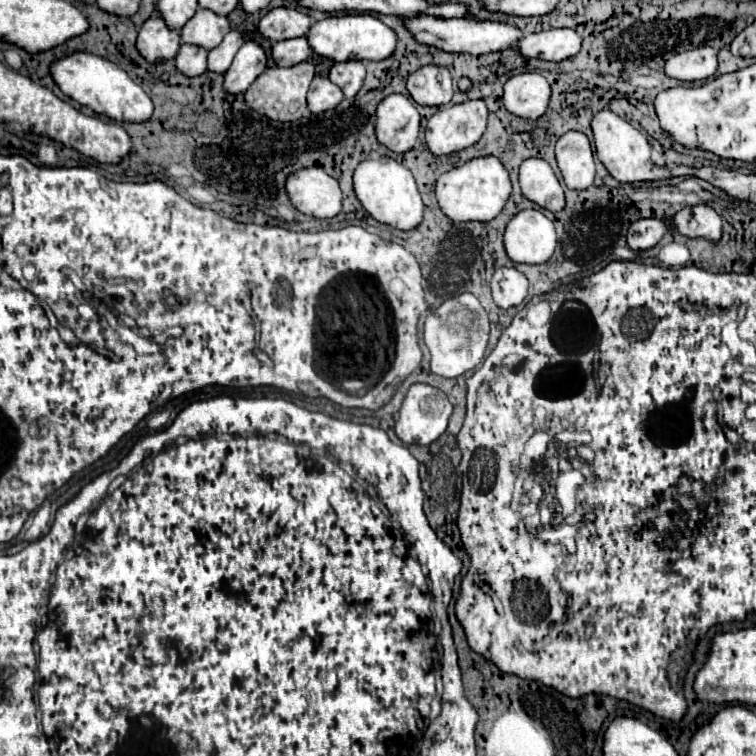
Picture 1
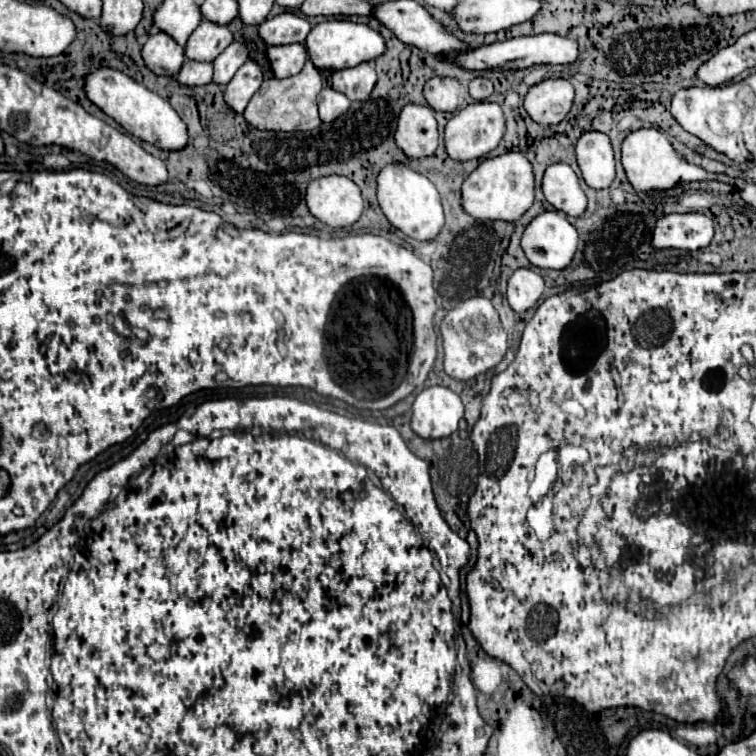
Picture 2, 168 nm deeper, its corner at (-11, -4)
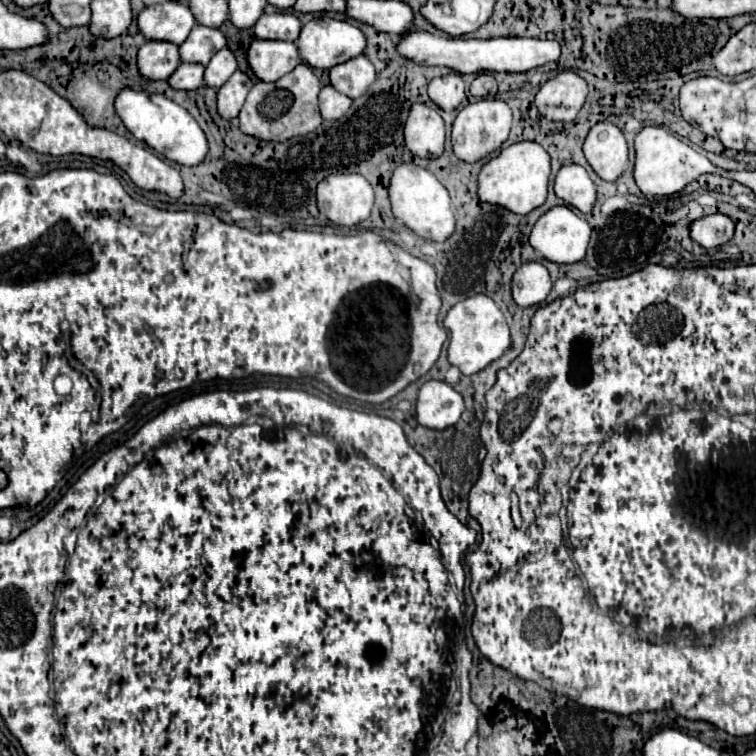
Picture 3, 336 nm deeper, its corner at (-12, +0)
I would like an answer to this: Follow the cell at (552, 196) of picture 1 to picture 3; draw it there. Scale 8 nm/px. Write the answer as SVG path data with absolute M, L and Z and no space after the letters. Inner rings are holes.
M562 165L554 177L554 193L582 213L590 213L596 201L596 187L580 165Z

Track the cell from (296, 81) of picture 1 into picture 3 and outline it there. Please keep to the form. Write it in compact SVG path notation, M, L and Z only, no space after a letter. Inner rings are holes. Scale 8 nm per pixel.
M306 63L296 65L290 73L280 77L274 83L258 81L246 97L246 103L238 115L240 129L248 135L260 137L264 141L284 141L296 135L314 131L322 117L318 113L318 93L322 89L320 79L314 75L312 67Z

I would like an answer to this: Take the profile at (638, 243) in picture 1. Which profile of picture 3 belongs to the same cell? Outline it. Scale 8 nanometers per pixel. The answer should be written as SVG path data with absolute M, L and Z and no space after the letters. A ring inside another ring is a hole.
M706 215L690 223L690 239L706 249L726 243L734 233L734 223L726 215Z

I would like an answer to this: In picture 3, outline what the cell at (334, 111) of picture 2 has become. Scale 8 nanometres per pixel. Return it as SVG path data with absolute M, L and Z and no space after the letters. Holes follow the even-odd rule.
M326 85L320 91L318 105L320 105L322 119L340 119L350 109L352 99L342 95L342 93L338 93L332 85Z

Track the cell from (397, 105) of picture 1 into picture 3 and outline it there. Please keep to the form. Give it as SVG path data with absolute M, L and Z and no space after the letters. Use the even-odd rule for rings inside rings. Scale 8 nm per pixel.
M416 103L404 125L404 141L416 157L440 157L444 151L444 121L434 107Z

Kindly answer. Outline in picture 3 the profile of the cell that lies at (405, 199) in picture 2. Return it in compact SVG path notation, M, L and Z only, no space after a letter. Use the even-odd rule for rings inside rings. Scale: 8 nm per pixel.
M402 163L392 173L388 197L392 203L394 217L400 219L416 235L430 241L444 241L454 233L454 211L450 205L450 195L446 187L430 171L412 163Z

